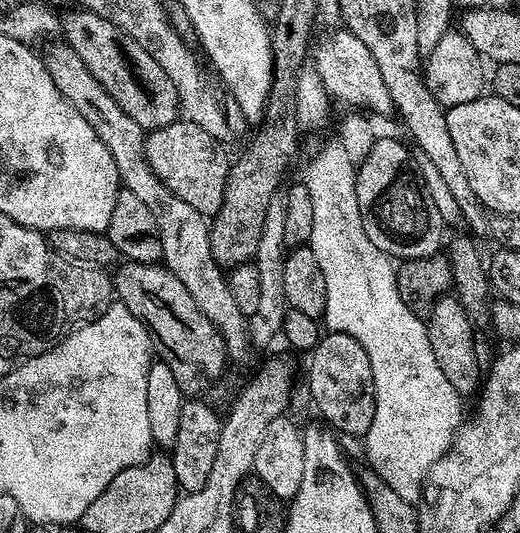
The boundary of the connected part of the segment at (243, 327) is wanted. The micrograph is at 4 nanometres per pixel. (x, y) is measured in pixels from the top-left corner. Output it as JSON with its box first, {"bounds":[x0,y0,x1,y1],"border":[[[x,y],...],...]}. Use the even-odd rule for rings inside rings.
{"bounds":[43,44,251,362],"border":[[[58,44],[49,51],[44,51],[43,57],[47,72],[51,72],[51,80],[55,80],[55,88],[59,88],[71,108],[75,108],[75,112],[79,112],[79,116],[83,116],[83,120],[87,120],[87,124],[95,128],[95,136],[99,136],[107,152],[111,152],[111,160],[115,160],[115,168],[119,168],[122,187],[135,192],[135,196],[139,196],[139,200],[147,204],[151,216],[155,216],[159,240],[163,244],[163,264],[183,283],[183,288],[191,292],[191,300],[195,300],[199,312],[203,312],[203,316],[207,316],[207,320],[215,324],[225,341],[226,355],[232,361],[233,358],[237,362],[243,361],[249,350],[251,351],[249,319],[235,305],[226,271],[217,265],[211,252],[210,223],[206,215],[195,212],[191,204],[179,200],[179,196],[175,196],[175,192],[171,192],[171,188],[167,188],[163,180],[155,176],[145,151],[147,132],[139,124],[135,124],[135,120],[131,120],[131,116],[127,116],[127,112],[123,112],[123,108],[115,104],[115,100],[111,100],[107,88],[103,88],[103,84],[99,84],[99,80],[95,80],[95,76],[87,72],[87,64],[83,64],[83,60],[75,56],[73,49]]]}

